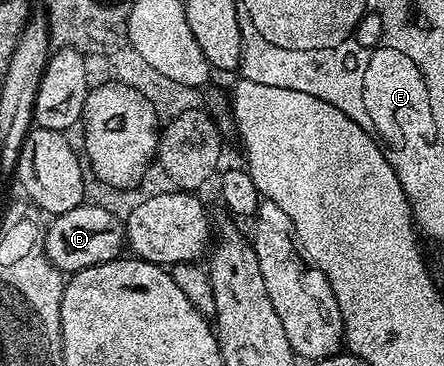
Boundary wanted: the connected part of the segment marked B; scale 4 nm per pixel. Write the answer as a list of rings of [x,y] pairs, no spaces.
[[[84,204],[69,212],[52,217],[51,227],[45,230],[43,243],[49,260],[60,272],[70,276],[77,270],[84,270],[97,264],[112,262],[125,250],[125,222],[105,208]]]

